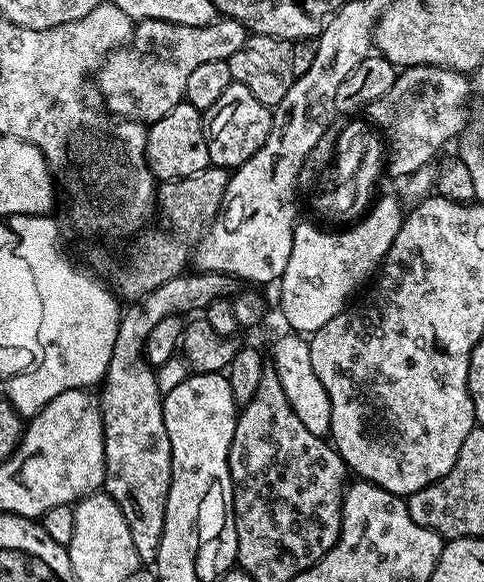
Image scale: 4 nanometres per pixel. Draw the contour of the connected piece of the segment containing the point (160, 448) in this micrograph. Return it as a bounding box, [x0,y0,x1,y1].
[99,271,238,564]

